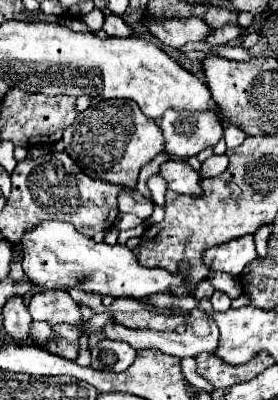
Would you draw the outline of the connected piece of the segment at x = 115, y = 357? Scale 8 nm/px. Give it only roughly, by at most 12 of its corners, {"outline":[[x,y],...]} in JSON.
{"outline":[[102,339],[92,349],[92,367],[126,371],[136,351],[124,341]]}

